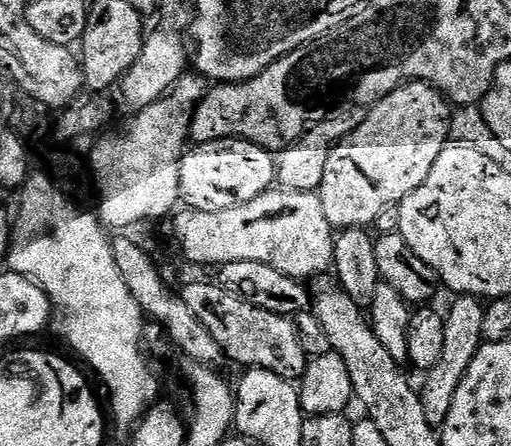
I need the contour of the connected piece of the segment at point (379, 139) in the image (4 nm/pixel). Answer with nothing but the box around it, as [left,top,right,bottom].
[316,82,452,232]

